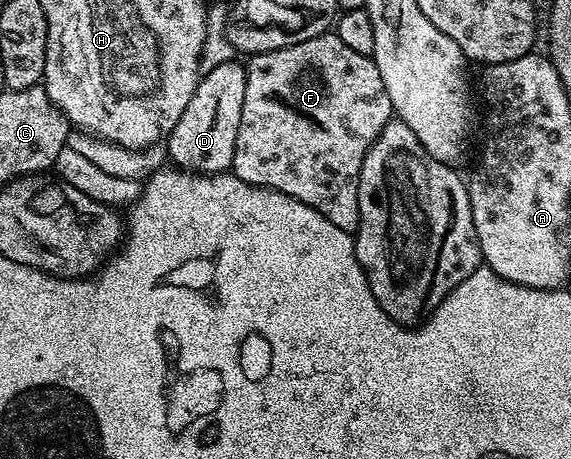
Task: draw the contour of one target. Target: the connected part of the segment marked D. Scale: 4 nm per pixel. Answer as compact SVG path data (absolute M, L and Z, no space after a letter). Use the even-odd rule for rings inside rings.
M238 61L216 65L199 78L192 93L192 101L180 113L180 121L164 140L175 168L199 175L220 175L234 166L236 133L240 133L240 113L244 109L245 66Z

